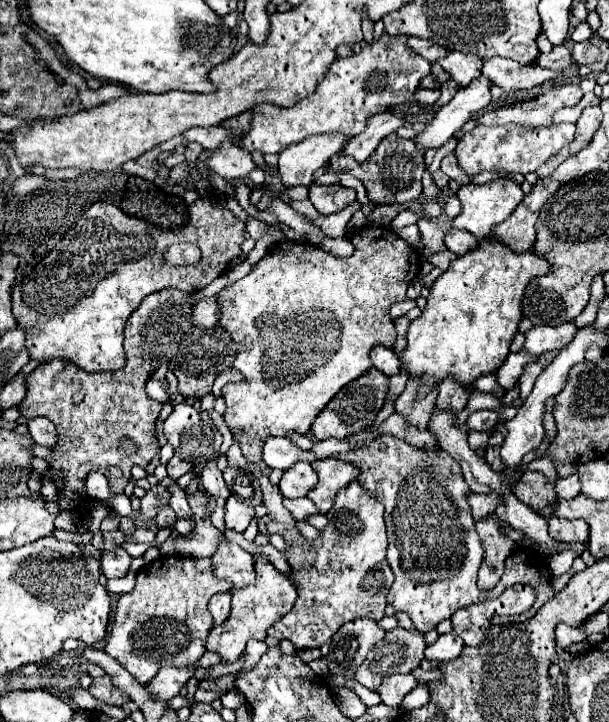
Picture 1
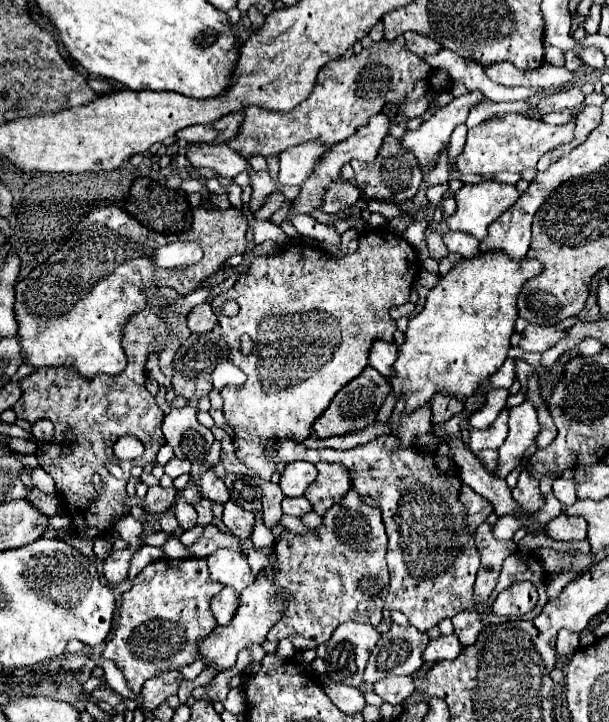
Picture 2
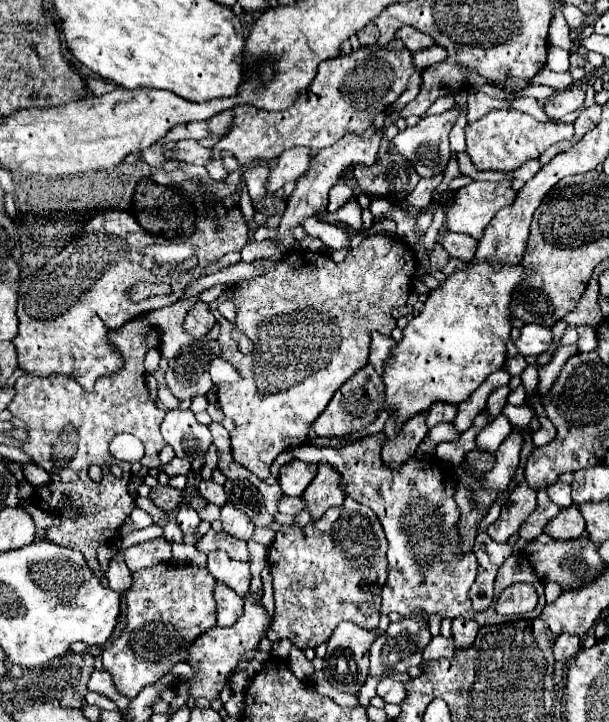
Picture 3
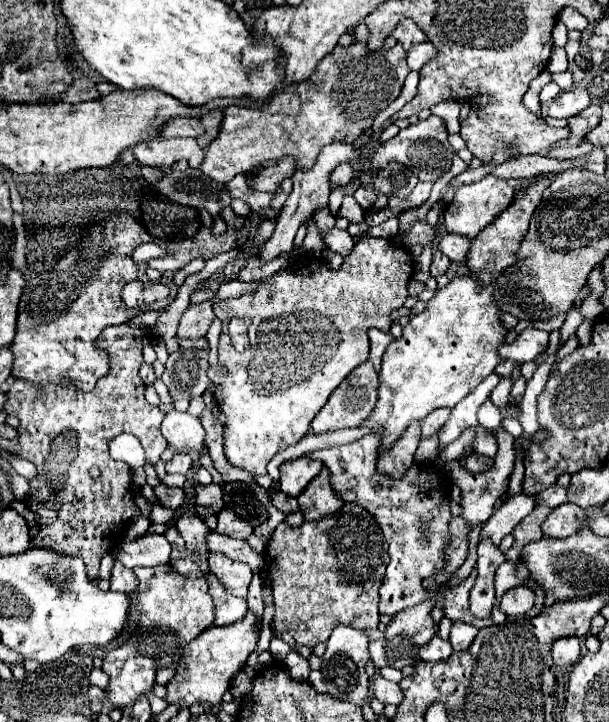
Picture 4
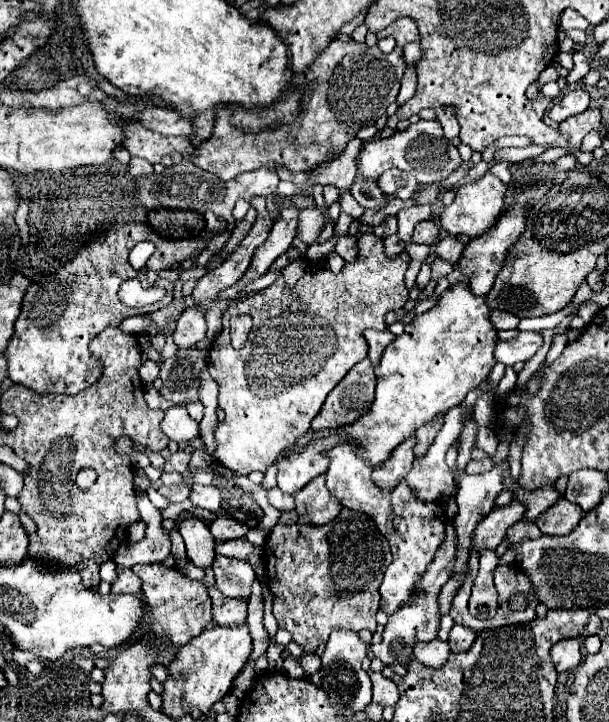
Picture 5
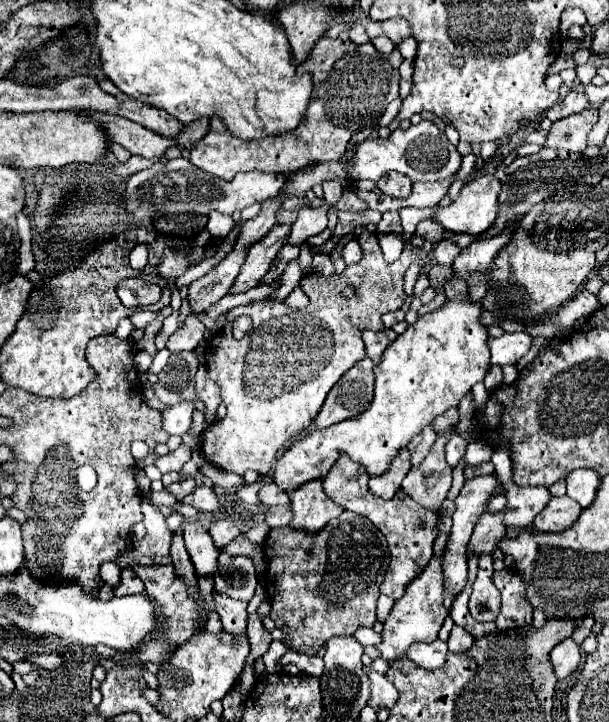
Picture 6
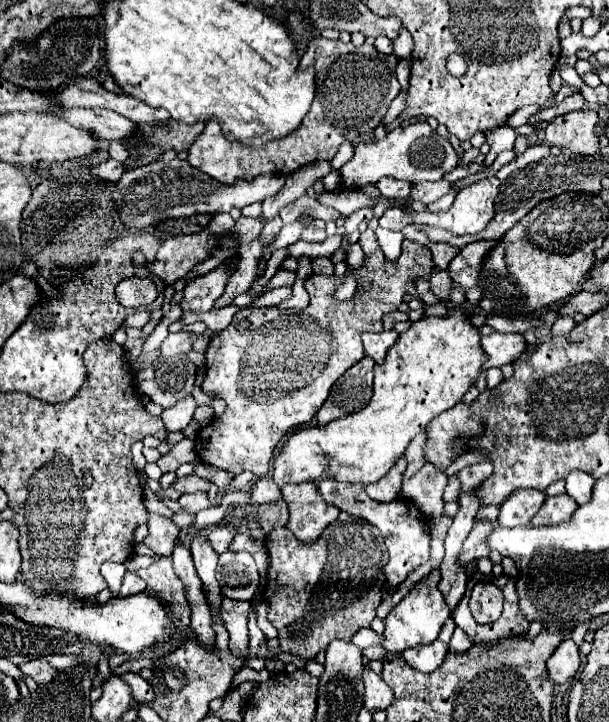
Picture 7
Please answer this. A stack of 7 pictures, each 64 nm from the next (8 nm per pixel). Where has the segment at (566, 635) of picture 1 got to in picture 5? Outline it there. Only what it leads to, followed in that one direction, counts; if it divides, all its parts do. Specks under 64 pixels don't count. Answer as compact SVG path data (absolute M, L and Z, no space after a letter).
M566 638L566 640L560 640L558 644L552 646L550 654L552 654L552 662L554 662L558 674L560 674L560 672L574 670L574 668L580 664L580 660L582 660L578 638Z

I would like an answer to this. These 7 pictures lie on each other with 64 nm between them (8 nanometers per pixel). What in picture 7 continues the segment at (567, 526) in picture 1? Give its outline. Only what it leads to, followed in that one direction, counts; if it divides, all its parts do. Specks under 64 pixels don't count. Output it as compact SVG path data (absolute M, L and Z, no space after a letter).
M560 494L560 496L548 496L542 504L542 508L538 510L538 514L532 518L534 526L556 526L562 524L566 520L570 520L570 516L574 514L574 510L578 508L578 504L568 496L568 494Z

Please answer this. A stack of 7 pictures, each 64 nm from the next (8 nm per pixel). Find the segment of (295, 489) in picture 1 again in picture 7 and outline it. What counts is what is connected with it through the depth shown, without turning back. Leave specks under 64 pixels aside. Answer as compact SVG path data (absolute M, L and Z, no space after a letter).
M448 310L446 318L422 316L410 326L410 330L400 334L398 342L390 348L386 360L380 366L374 366L374 394L370 398L370 404L362 412L352 412L350 416L332 420L332 424L296 430L274 460L272 480L280 488L290 482L318 482L322 478L334 478L338 482L350 484L378 482L406 452L412 438L426 430L432 418L462 400L468 388L476 382L480 366L486 358L488 356L484 356L484 350L480 348L480 334L468 322L468 316L462 310Z

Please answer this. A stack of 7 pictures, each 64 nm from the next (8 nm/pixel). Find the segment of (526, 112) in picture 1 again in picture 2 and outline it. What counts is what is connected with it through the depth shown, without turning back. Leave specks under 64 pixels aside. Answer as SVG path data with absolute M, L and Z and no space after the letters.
M568 86L568 88L554 92L552 96L544 96L538 102L536 112L548 114L548 112L558 112L558 110L572 110L578 104L582 104L582 100L584 100L584 92L578 86Z

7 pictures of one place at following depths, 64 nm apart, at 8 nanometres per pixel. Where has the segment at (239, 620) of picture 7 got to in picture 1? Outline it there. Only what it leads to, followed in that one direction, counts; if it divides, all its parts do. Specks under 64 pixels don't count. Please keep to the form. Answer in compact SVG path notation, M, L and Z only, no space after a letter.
M222 592L222 594L216 594L210 598L210 614L216 624L222 624L228 618L230 608L232 608L230 598L232 598L230 592Z

